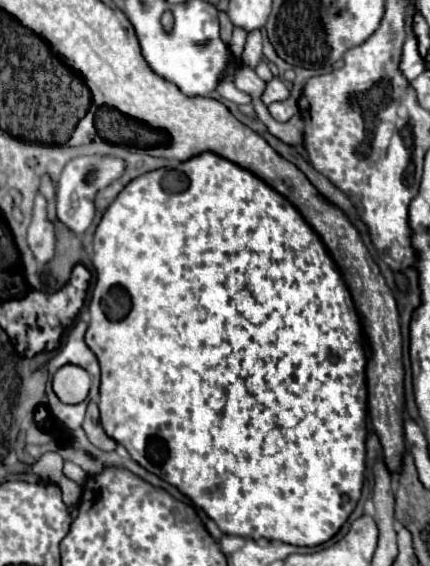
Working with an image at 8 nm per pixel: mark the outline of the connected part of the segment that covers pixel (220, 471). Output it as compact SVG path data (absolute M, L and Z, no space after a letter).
M206 151L198 157L192 157L184 163L180 163L174 169L156 169L156 171L144 173L144 175L136 177L134 181L130 181L122 189L122 193L114 199L114 203L106 209L106 213L96 229L92 263L94 263L98 279L96 279L96 287L92 291L92 301L90 301L92 319L90 319L90 325L86 331L86 345L92 349L92 353L96 355L98 363L100 363L100 417L102 417L104 431L116 443L126 447L130 457L134 461L138 461L146 471L150 471L150 473L158 475L160 479L164 479L166 483L178 487L178 491L182 495L186 495L196 507L200 507L218 525L218 529L226 535L240 535L240 537L254 539L254 541L260 537L266 537L266 539L286 541L290 545L302 545L302 547L316 547L316 545L330 541L338 533L338 529L344 525L348 515L354 511L354 507L360 499L362 483L364 483L364 469L366 469L366 375L364 375L364 369L366 369L366 357L362 351L360 321L356 315L356 307L352 303L352 295L350 295L346 283L342 281L336 263L328 255L320 235L316 235L316 231L304 221L300 211L288 199L284 199L278 191L274 191L270 185L266 185L262 179L258 179L254 173L234 165L232 161L228 161L220 155Z

